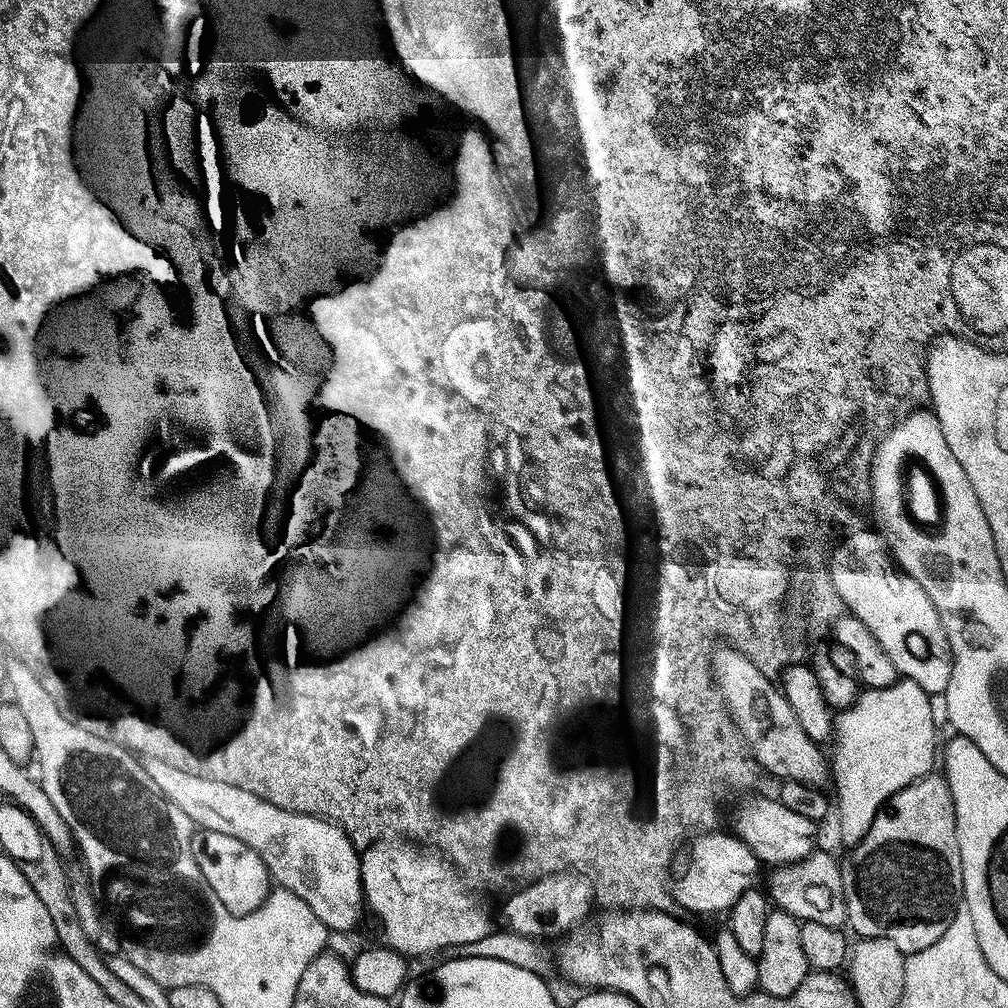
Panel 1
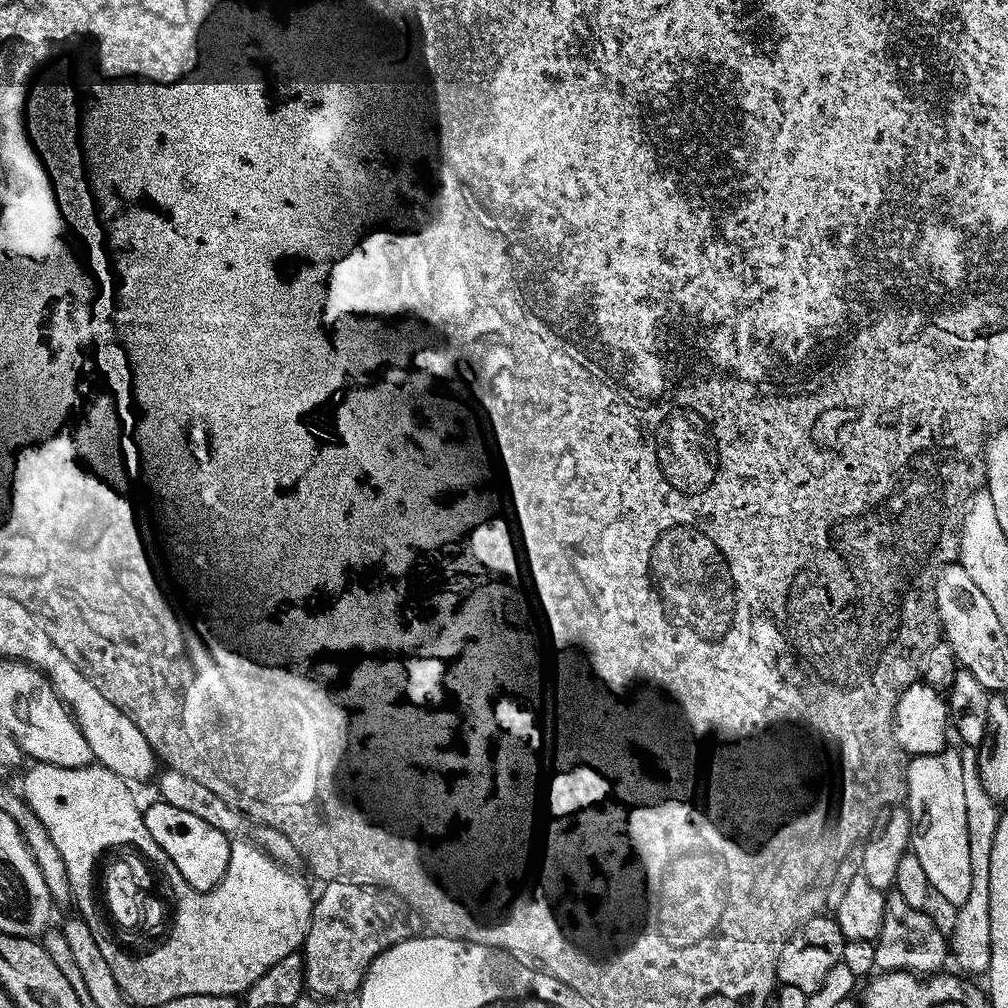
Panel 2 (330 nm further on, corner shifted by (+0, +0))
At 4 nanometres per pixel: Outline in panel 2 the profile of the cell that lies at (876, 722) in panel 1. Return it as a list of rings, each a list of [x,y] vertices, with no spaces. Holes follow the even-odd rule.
[[[952,746],[945,747],[938,754],[913,756],[904,768],[904,791],[906,793],[906,811],[908,825],[912,828],[910,852],[916,855],[928,884],[951,906],[966,902],[970,896],[970,838],[966,830],[966,793],[962,791],[961,753]]]

